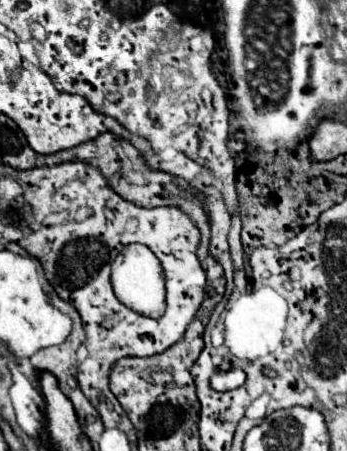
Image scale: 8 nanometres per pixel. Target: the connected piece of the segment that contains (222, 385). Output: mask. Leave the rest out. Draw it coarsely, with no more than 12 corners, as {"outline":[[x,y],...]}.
{"outline":[[218,371],[212,389],[230,391],[246,381],[246,373]]}

